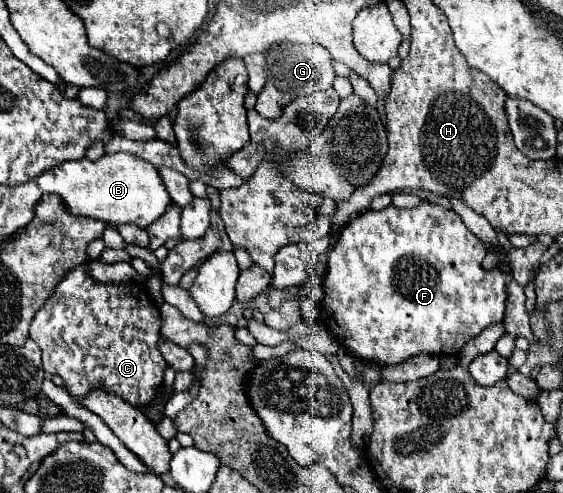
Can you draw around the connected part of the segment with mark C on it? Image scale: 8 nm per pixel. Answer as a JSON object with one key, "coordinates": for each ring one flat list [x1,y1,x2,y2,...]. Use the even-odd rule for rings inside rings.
{"coordinates":[[78,265,78,269,70,271,50,295,46,305,36,313,30,325,30,339,42,349,42,367,46,375,60,375,66,391,74,399,84,399,94,389,104,389,120,397,122,401,142,407,148,405,158,387,162,385,164,371,168,363,164,361,158,341,160,341,160,311,158,305,148,297,146,287,138,283,114,285,114,283,98,283,90,277,90,265]]}

